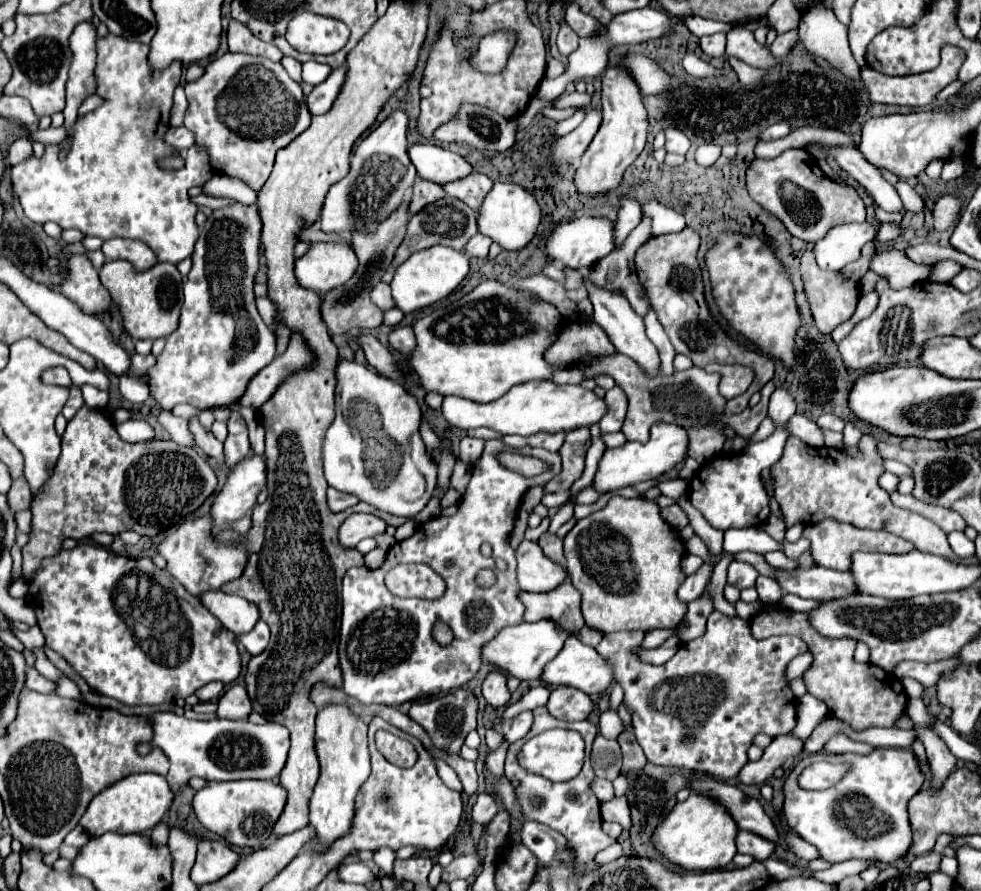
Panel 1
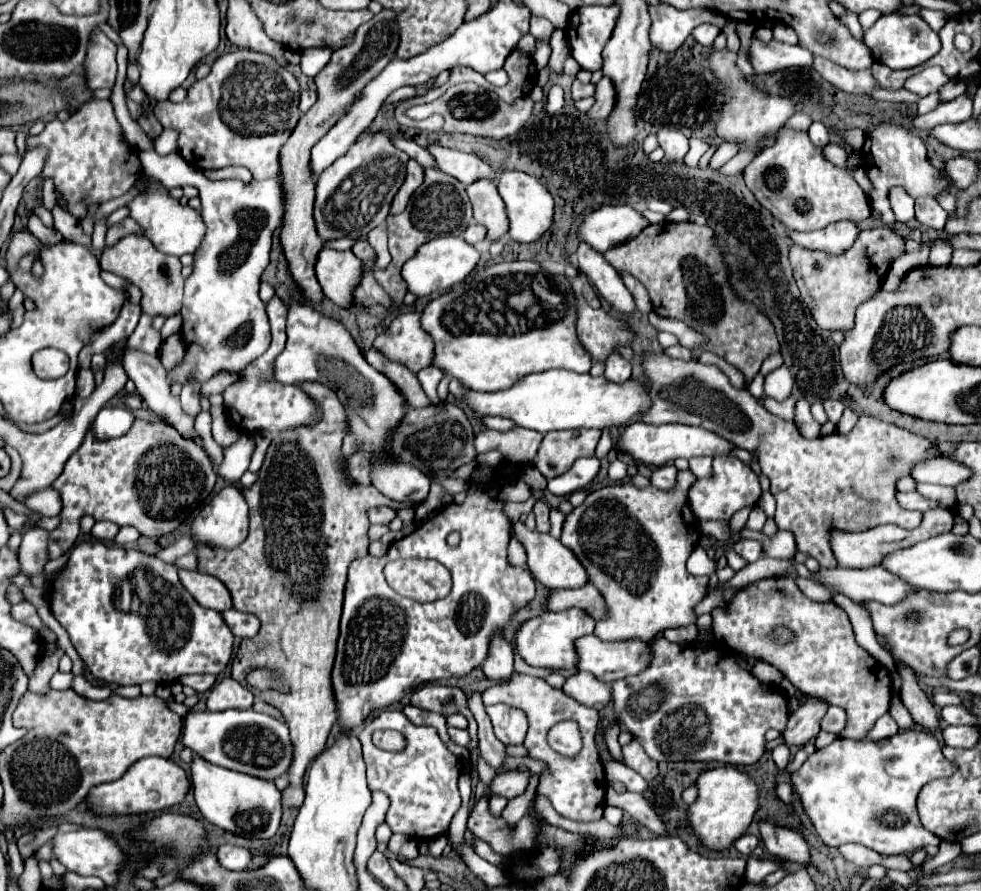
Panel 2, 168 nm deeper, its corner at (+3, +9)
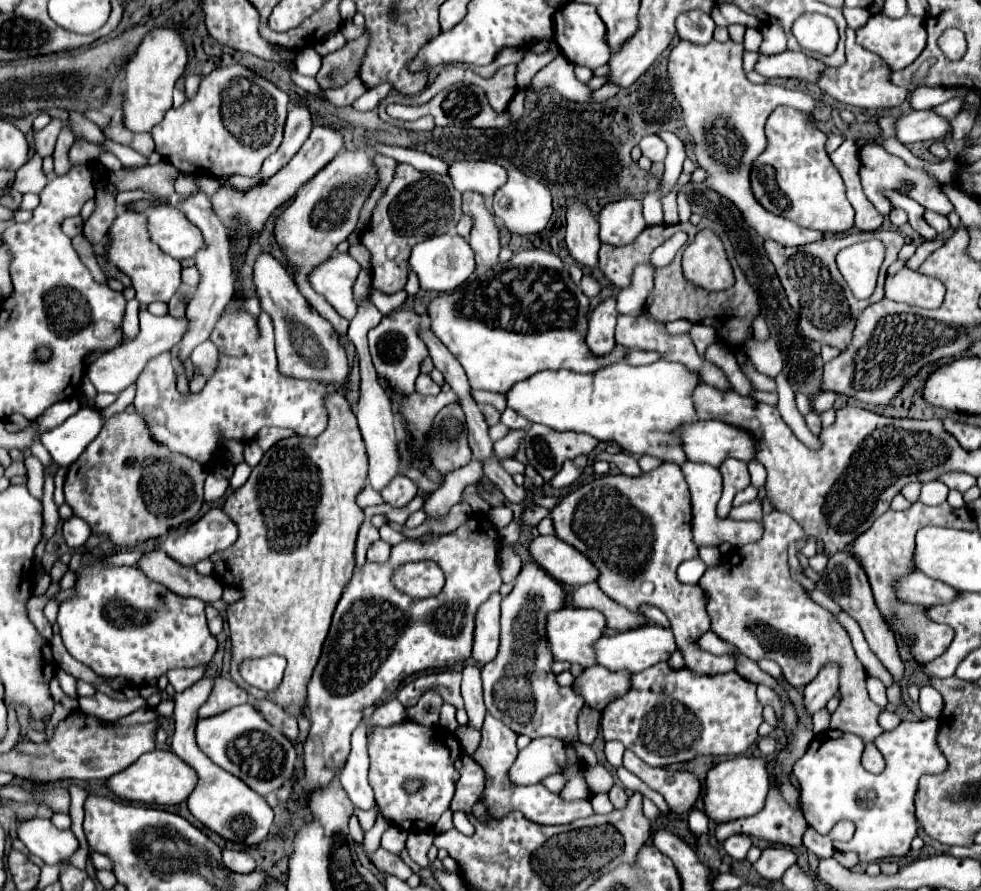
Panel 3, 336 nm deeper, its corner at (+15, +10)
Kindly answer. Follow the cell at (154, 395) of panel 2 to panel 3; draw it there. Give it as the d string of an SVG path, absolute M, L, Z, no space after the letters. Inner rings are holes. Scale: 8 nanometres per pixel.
M261 312L257 320L259 328L259 342L255 346L253 354L243 354L243 356L227 356L223 350L219 350L219 360L213 376L207 380L201 392L193 394L181 394L177 390L177 378L175 370L171 366L171 354L163 352L161 356L153 358L145 370L137 378L137 396L135 396L135 412L143 416L147 422L147 428L151 436L159 442L165 444L171 452L185 454L193 460L197 460L203 466L213 466L215 458L221 452L221 438L225 440L235 440L235 442L251 442L257 432L265 426L279 426L279 428L291 428L301 436L319 436L325 432L329 416L325 408L325 398L337 388L327 382L319 380L297 380L293 376L285 376L277 368L277 356L275 356L275 340L273 340L273 324L265 312Z

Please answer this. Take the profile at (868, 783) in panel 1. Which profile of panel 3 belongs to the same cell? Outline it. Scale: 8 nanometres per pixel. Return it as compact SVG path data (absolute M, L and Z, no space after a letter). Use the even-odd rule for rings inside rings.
M933 718L901 722L895 730L875 738L873 744L885 758L885 770L881 774L871 774L861 766L865 742L857 734L843 734L839 730L817 734L809 752L793 768L793 776L801 786L801 802L805 804L809 826L819 834L827 834L839 820L855 822L853 840L833 842L833 846L839 852L855 852L861 862L905 856L911 840L917 836L913 798L919 776L937 774L947 768L947 760L935 744L937 728L939 722Z

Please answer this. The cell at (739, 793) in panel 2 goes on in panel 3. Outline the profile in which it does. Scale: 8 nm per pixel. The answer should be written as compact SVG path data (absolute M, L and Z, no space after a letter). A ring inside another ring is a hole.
M735 756L713 766L705 780L705 814L713 822L729 822L757 814L769 792L767 760L761 756Z

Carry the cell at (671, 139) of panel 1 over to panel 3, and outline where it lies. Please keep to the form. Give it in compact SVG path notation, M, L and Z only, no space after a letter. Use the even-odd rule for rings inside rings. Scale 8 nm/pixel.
M651 134L651 136L645 136L641 142L639 142L639 148L641 148L641 154L647 156L651 162L663 162L665 156L667 156L667 144Z

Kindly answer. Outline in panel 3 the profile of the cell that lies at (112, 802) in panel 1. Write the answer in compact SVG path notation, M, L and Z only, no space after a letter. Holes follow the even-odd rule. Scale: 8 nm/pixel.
M153 750L149 754L143 754L135 764L125 768L123 772L111 776L107 780L109 788L115 796L131 800L131 802L143 802L143 804L159 804L159 806L171 806L187 800L187 796L197 786L197 774L195 770L183 762L175 752L171 750Z

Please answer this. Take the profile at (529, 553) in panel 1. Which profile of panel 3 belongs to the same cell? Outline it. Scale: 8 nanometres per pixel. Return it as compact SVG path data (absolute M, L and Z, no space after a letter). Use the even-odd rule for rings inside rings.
M539 536L531 542L529 546L529 552L531 552L531 558L543 566L557 582L561 584L567 584L567 586L581 586L581 584L589 584L589 582L597 582L599 578L599 572L597 572L597 566L585 556L581 554L577 548L573 548L571 544L565 544L563 540L559 540L557 536Z

